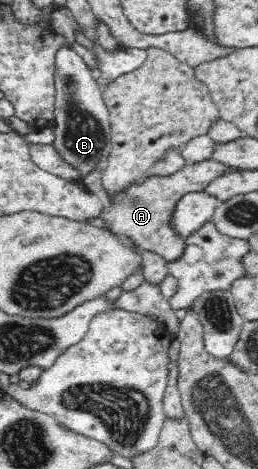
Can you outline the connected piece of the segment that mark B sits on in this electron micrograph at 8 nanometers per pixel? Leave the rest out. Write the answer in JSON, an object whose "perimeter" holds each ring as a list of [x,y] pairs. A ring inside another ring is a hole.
{"perimeter":[[[61,46],[55,52],[55,120],[52,123],[53,145],[61,157],[79,170],[85,177],[95,169],[102,168],[112,149],[110,114],[102,89],[97,84],[95,72],[73,51]]]}

